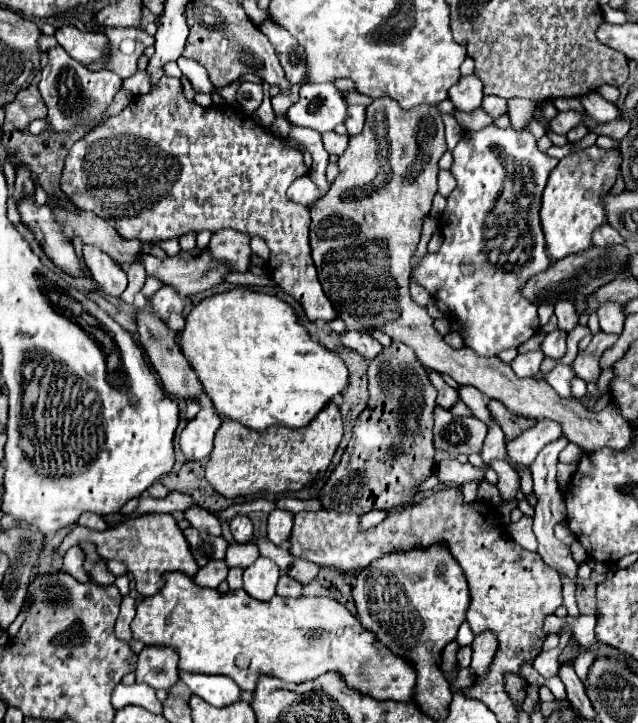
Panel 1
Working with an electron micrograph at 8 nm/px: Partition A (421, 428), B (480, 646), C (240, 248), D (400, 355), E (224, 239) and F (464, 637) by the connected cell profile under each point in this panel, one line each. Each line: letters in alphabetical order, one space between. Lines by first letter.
A D
B
C E
F

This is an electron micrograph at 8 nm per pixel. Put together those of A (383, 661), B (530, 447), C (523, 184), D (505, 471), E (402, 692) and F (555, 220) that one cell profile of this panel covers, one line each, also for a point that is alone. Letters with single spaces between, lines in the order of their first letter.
A E
B
C
D
F

